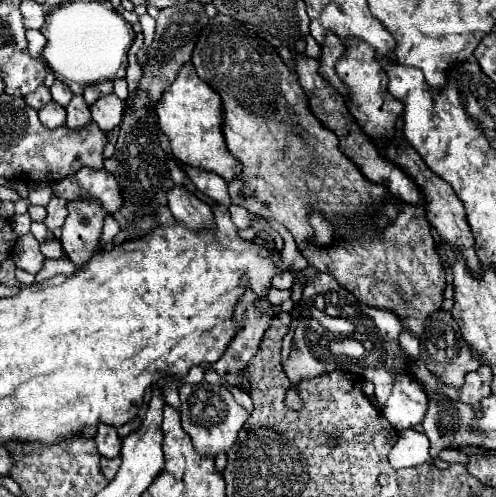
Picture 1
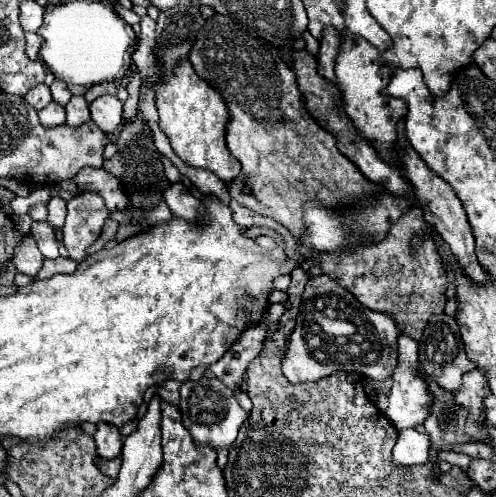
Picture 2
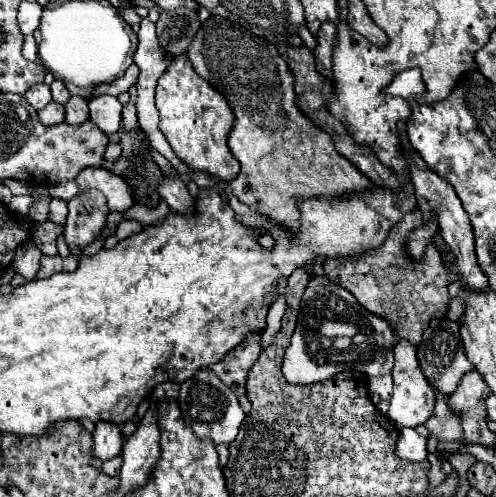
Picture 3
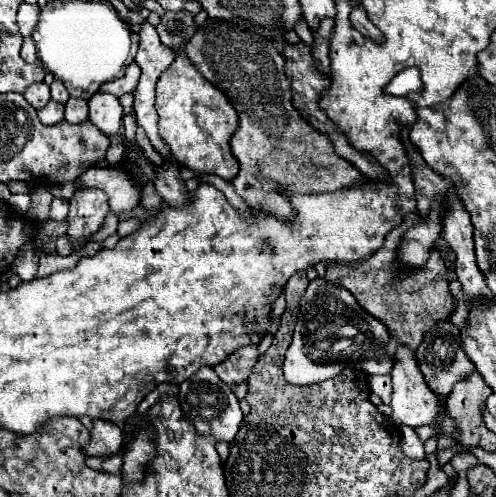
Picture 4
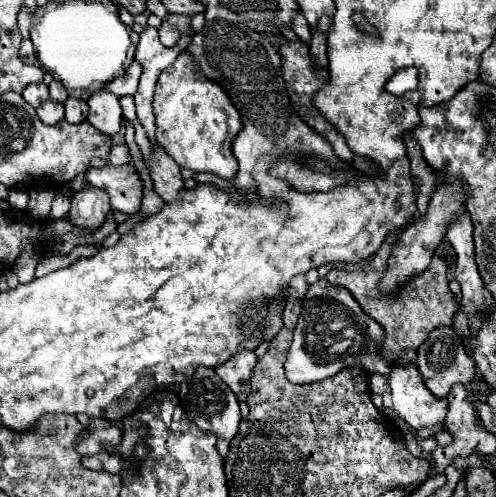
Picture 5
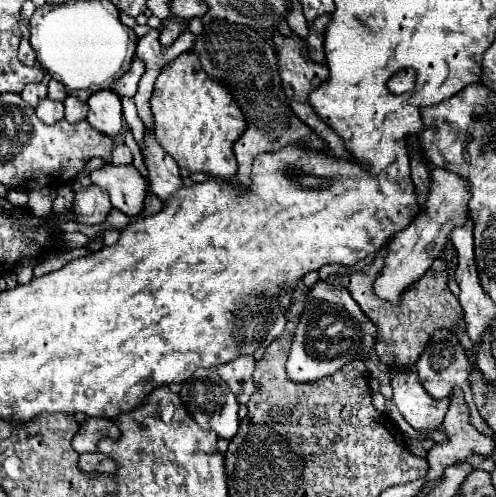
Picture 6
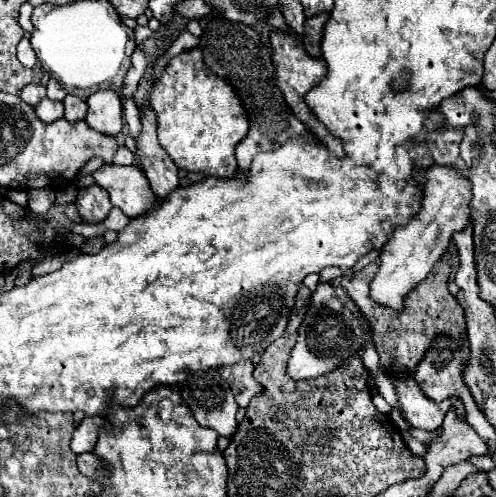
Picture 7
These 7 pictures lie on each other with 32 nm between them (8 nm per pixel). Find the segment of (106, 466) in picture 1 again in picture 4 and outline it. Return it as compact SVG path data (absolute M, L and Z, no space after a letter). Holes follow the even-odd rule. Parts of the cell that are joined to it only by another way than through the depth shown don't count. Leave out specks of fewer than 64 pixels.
M114 454L114 456L108 456L108 458L98 458L100 464L86 464L94 470L102 470L102 472L108 472L108 474L120 474L122 472L122 456L120 454Z

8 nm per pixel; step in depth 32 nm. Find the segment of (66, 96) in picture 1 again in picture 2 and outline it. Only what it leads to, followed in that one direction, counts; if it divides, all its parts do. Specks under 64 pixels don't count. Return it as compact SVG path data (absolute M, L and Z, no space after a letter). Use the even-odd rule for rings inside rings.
M54 80L52 86L50 86L50 90L52 90L52 98L54 98L54 102L58 102L60 106L66 106L66 104L68 104L68 100L70 100L72 94L70 94L70 90L66 88L64 82Z

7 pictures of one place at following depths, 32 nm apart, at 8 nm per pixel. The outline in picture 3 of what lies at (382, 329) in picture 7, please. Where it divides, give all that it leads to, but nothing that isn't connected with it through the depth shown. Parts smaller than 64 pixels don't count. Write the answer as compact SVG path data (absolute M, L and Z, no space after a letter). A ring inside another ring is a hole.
M412 210L390 230L390 236L380 248L352 260L328 258L324 262L324 274L328 276L328 280L350 290L368 312L384 318L394 328L396 340L408 340L414 346L420 344L422 332L428 328L428 322L432 318L446 316L450 304L448 276L438 250L430 244L422 262L412 262L404 254L408 232L418 226L422 226L422 214L420 210Z

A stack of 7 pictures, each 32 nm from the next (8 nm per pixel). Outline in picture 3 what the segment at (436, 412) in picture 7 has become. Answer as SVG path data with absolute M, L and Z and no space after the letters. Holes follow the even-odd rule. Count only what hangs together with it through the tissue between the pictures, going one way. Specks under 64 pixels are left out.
M400 340L394 348L394 358L396 364L392 368L392 378L394 378L394 392L392 392L392 400L390 400L390 410L388 416L390 420L394 420L396 426L420 426L426 424L426 420L434 414L434 404L436 404L436 394L430 388L428 380L424 378L424 374L420 372L418 360L416 360L416 348L412 344L408 344L406 340Z

